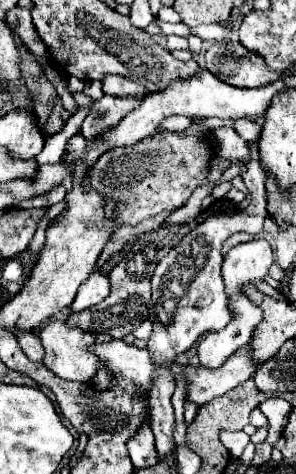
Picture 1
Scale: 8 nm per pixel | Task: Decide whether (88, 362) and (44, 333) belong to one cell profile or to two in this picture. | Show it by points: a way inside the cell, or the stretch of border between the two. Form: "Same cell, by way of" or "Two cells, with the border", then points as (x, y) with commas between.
Same cell, by way of (66, 349)

